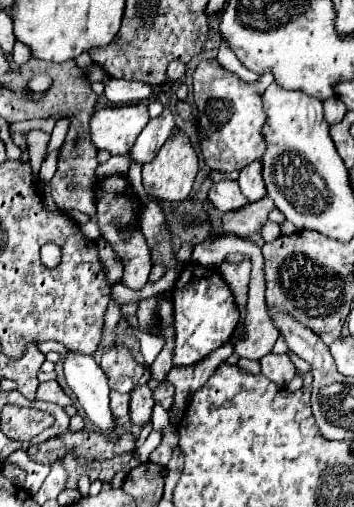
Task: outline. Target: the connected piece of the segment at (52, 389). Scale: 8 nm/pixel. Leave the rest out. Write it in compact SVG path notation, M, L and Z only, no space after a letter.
M47 380L47 382L39 384L37 400L53 402L53 404L59 404L59 406L69 406L71 404L71 398L61 390L61 386L57 384L57 380Z

